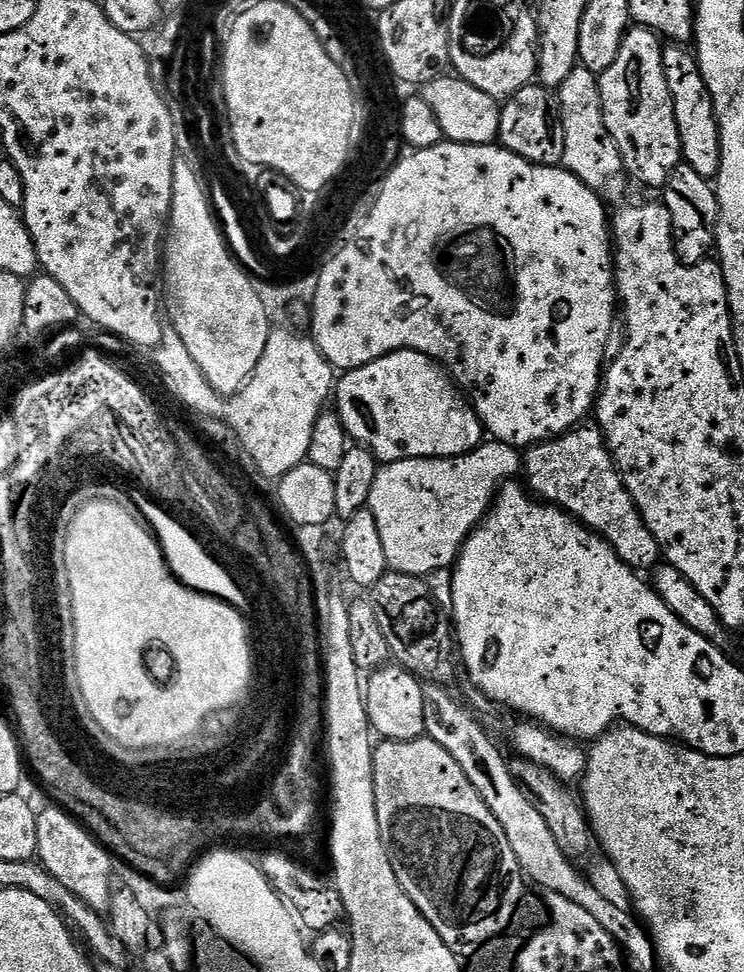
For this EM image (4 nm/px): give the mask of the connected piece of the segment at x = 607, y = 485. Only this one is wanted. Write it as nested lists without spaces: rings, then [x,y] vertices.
[[[577,426],[555,440],[548,440],[545,444],[538,444],[527,449],[522,460],[522,472],[526,479],[527,487],[531,495],[543,497],[547,503],[554,504],[558,508],[569,512],[575,520],[585,524],[591,532],[597,532],[606,543],[613,548],[629,566],[637,570],[655,569],[661,563],[662,553],[654,534],[646,526],[642,514],[636,509],[636,503],[632,495],[626,490],[626,486],[620,477],[620,471],[616,469],[616,461],[608,453],[608,441],[604,438],[604,432],[599,426]]]

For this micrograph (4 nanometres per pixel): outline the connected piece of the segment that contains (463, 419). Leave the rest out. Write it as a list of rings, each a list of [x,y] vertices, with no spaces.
[[[403,348],[401,352],[391,352],[374,362],[370,362],[361,368],[350,368],[343,373],[344,376],[335,381],[334,384],[334,411],[339,416],[342,426],[348,431],[349,437],[357,445],[363,446],[380,462],[391,462],[394,460],[405,460],[406,458],[430,458],[431,456],[464,456],[480,447],[485,439],[484,425],[480,423],[480,417],[476,415],[476,409],[466,399],[465,393],[454,383],[451,375],[435,360],[431,360],[426,354],[415,352],[409,348]]]

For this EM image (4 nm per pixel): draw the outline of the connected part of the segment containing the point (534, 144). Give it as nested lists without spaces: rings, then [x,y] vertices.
[[[533,82],[503,101],[500,109],[499,143],[514,154],[535,164],[556,166],[561,163],[564,148],[564,126],[560,109],[549,89]]]

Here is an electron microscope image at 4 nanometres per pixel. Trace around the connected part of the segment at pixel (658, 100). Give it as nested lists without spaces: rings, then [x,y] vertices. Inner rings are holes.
[[[629,27],[614,66],[598,77],[606,130],[624,159],[623,171],[656,190],[663,189],[670,174],[682,163],[682,149],[674,98],[666,82],[661,37],[651,28]]]

